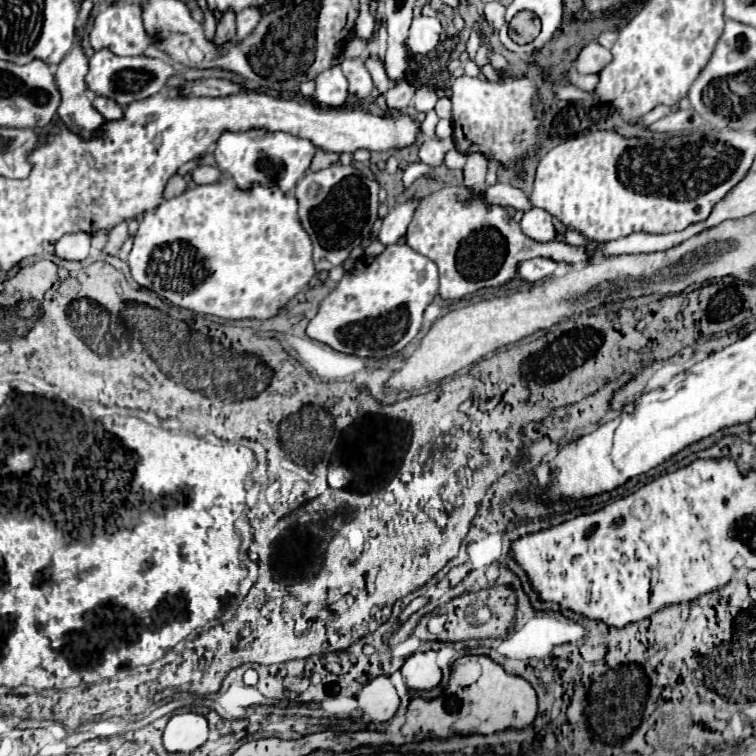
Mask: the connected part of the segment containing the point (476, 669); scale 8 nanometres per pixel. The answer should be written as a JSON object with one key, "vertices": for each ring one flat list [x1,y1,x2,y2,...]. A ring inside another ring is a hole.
{"vertices":[[465,656,461,662,469,664,469,670,465,670,465,664,455,664,453,666,453,676,455,676,455,688,451,690,457,694,457,702,451,702,451,712,447,710,445,714,451,714,453,726,459,720,467,720,467,732,477,732,477,734,493,734,499,730,507,728,525,728,529,726,535,716,537,716,537,694,533,686,509,672,505,672,497,662,485,658,485,656],[469,676,469,678,465,678],[479,692,479,698,477,698]]}

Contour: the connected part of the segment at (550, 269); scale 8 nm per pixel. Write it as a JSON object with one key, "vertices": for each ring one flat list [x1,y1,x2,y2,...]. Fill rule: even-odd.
{"vertices":[[533,258,533,260,527,260,527,262,519,264,519,278,527,280,527,282,537,282,541,278,551,276,557,266,559,266,559,262,555,262,555,260]]}

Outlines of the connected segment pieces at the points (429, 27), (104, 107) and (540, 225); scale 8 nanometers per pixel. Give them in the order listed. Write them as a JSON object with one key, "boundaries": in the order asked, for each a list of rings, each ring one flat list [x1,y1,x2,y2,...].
{"boundaries":[[[415,16,409,30,407,48,413,54,429,54,441,40,441,22,437,18]],[[97,96,93,106,105,116,105,120,119,120,119,116,123,116,123,108,119,104,115,104,115,100,107,100,103,96]],[[533,208,529,212,523,214,523,220,521,220,521,230,537,240,537,242,553,242,555,236,557,236,557,230,553,226,553,218,549,212,541,210,541,208]]]}

